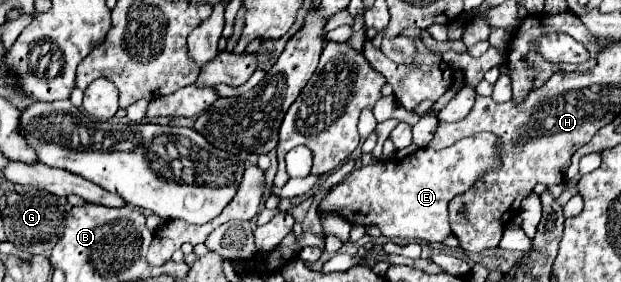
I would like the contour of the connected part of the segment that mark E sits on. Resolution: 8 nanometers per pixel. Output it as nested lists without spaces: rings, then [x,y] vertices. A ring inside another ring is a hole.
[[[480,132],[442,150],[420,148],[402,160],[374,162],[356,168],[344,178],[344,182],[328,192],[318,206],[318,212],[334,212],[358,226],[376,224],[386,238],[420,238],[440,244],[452,234],[448,202],[454,196],[464,194],[484,172],[500,166],[500,160],[496,158],[496,142],[498,138],[494,134]]]

